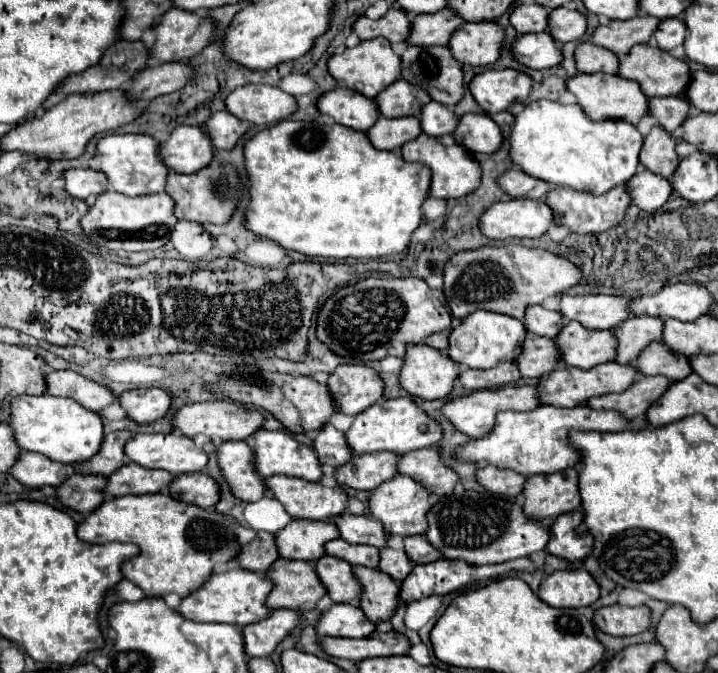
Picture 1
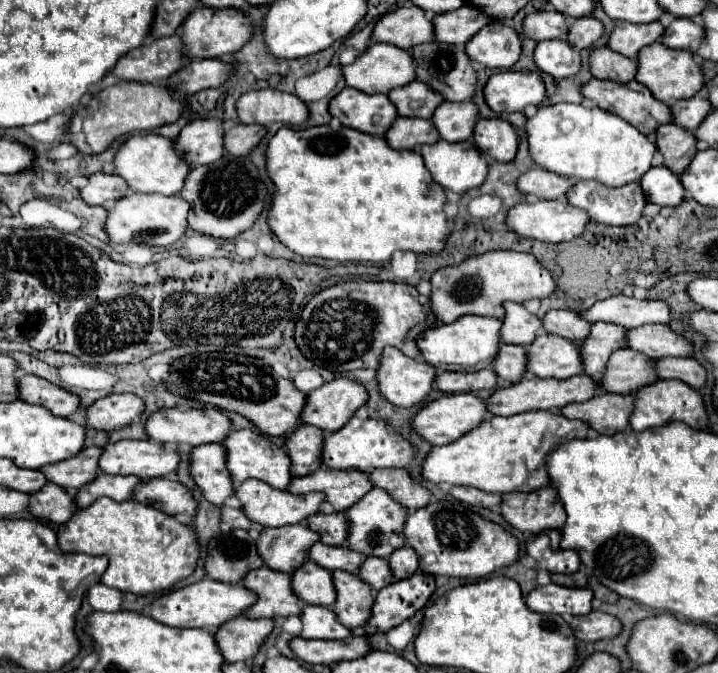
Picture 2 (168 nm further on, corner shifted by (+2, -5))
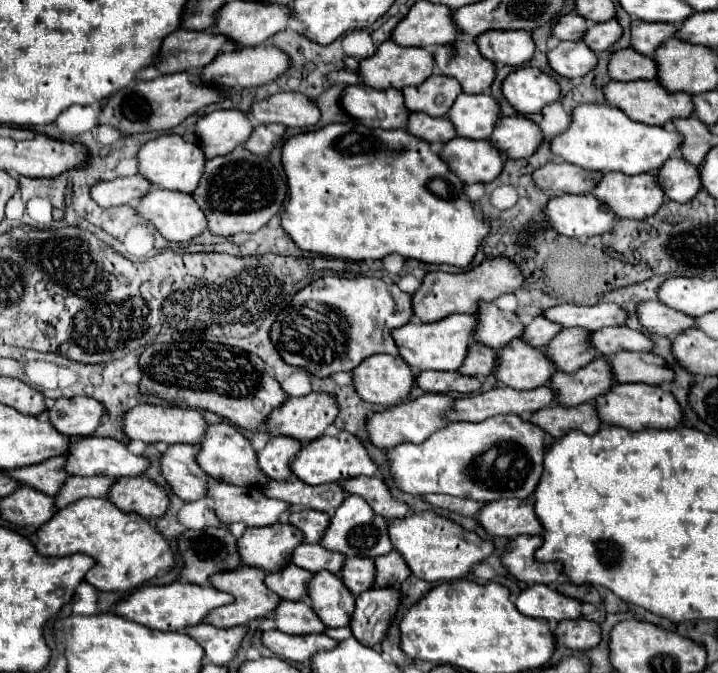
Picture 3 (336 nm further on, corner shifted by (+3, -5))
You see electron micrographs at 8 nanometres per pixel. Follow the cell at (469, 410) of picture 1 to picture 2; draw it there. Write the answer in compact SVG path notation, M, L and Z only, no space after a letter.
M449 394L449 396L441 396L433 402L429 402L427 406L423 406L413 418L411 418L411 428L425 438L431 444L449 444L453 440L457 440L461 434L465 434L467 430L473 430L481 424L481 420L485 420L485 416L489 416L489 412L485 410L485 402L473 394Z

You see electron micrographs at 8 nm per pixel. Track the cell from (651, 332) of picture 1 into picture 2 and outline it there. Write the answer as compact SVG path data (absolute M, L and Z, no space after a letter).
M605 322L591 324L589 336L579 342L583 374L599 378L609 354L621 348L621 338L625 338L625 330L621 330L621 326L609 326Z

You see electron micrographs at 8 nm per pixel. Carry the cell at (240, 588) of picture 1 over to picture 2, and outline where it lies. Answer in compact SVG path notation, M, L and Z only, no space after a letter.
M211 578L199 580L189 586L175 588L151 602L149 616L165 626L175 626L175 628L203 628L207 632L215 632L217 626L221 626L227 620L233 620L241 616L243 610L247 610L257 596L247 590L243 584L225 584L225 582L215 582Z

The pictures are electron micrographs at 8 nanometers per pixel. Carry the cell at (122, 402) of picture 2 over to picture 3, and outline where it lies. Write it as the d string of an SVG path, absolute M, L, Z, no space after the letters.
M58 398L52 408L48 408L50 422L54 428L66 436L90 436L100 426L106 416L106 406L94 398Z

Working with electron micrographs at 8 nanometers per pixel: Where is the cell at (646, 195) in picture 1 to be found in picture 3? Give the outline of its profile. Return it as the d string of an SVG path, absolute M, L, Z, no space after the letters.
M670 158L664 162L656 178L664 190L664 196L674 202L690 202L700 190L698 168L682 158Z

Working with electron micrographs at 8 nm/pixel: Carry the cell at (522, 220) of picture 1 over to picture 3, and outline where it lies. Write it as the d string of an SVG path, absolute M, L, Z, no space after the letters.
M592 194L554 196L544 206L544 218L562 236L590 238L612 230L616 216Z

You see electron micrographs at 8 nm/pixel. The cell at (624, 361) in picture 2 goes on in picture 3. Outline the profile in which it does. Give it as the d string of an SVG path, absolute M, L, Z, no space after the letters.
M596 356L588 366L578 372L556 372L556 376L552 378L552 390L556 392L556 400L564 406L594 402L614 384L616 380L612 380L612 366L608 366L608 360L604 356Z

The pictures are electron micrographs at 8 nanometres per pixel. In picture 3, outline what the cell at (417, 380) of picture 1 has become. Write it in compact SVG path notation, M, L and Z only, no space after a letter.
M374 354L352 370L356 390L362 400L394 406L404 400L416 384L412 368L400 358L390 354Z

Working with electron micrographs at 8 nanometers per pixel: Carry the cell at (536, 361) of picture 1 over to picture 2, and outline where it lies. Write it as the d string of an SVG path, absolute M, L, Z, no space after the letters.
M501 344L493 360L493 372L503 380L521 380L521 376L525 374L525 350L521 346Z

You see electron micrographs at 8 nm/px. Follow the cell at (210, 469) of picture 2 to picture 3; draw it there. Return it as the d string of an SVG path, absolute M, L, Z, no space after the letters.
M172 444L162 458L162 474L172 492L186 502L206 498L204 486L208 486L208 474L196 466L198 444Z

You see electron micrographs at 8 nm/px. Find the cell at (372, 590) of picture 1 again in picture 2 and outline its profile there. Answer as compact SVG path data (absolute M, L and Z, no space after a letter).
M333 570L333 586L337 594L337 600L333 604L337 622L347 626L349 630L363 626L363 622L367 622L369 618L373 602L369 586L365 586L365 582L361 582L357 576L345 574L341 570Z

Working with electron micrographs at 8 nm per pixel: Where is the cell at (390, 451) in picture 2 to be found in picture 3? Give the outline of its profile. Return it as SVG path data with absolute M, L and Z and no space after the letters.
M342 430L338 436L320 436L306 444L298 456L292 462L292 472L296 478L300 478L306 484L330 484L330 482L342 482L356 476L374 476L378 472L378 464L370 458L366 446L362 440L346 430Z

